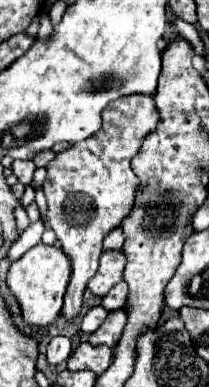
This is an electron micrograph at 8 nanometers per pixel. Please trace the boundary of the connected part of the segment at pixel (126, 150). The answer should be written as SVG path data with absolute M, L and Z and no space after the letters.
M140 94L118 98L102 112L102 128L98 134L58 152L46 166L48 174L42 190L48 200L48 212L44 224L54 230L64 252L72 258L72 278L66 288L62 308L62 316L66 320L74 320L80 312L82 294L88 280L98 270L98 258L104 252L104 236L118 228L134 206L138 178L130 162L140 152L142 140L156 128L156 124L158 110L152 98Z

